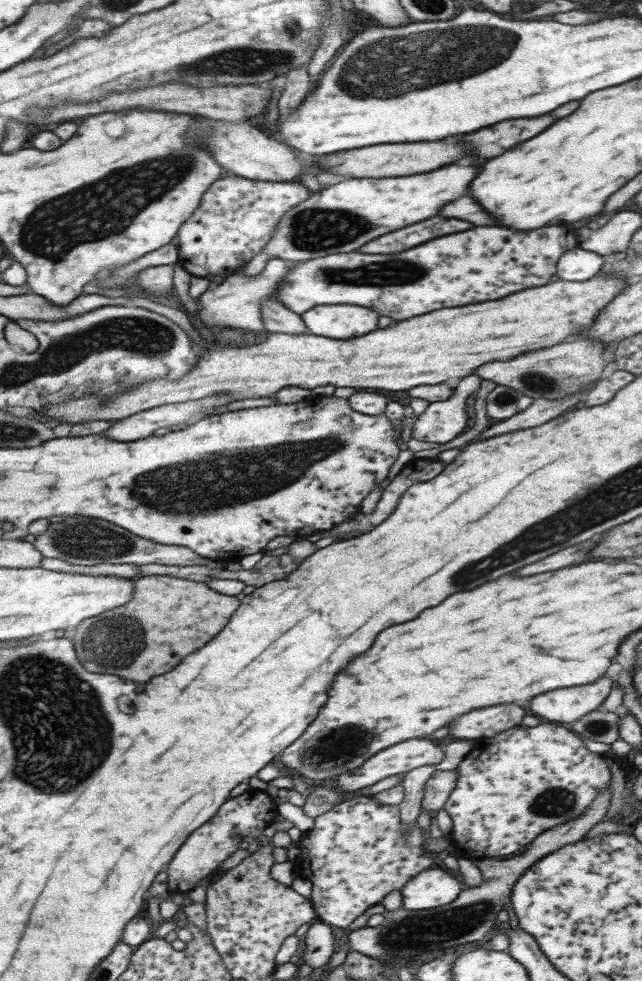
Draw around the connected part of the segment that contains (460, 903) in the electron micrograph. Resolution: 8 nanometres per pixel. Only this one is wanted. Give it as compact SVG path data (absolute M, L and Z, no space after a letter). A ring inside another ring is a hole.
M604 788L597 793L597 796L594 798L592 804L589 805L587 812L574 818L573 820L568 820L565 824L561 826L555 826L547 832L541 832L535 840L532 840L529 843L529 848L524 848L519 853L519 856L515 858L509 858L509 860L495 860L492 857L476 859L472 857L470 860L481 873L481 882L472 886L471 888L465 887L457 895L457 898L454 898L449 904L437 906L437 908L432 909L423 909L423 910L405 910L404 908L399 907L392 911L384 911L382 913L383 923L375 927L361 927L360 929L355 929L349 934L349 950L359 952L360 954L365 954L369 958L380 960L391 960L391 958L407 958L407 934L409 934L409 950L429 950L429 952L435 952L435 950L443 950L443 948L453 948L455 944L465 944L465 946L471 944L477 944L478 941L484 939L484 935L488 934L489 931L493 929L493 925L497 922L495 919L498 912L506 909L509 906L510 902L510 892L512 886L515 884L515 881L531 866L535 864L535 860L543 858L545 854L565 846L565 844L572 844L578 840L583 839L585 833L588 830L591 830L597 822L603 820L605 812L609 806L609 798L611 798L611 789Z

